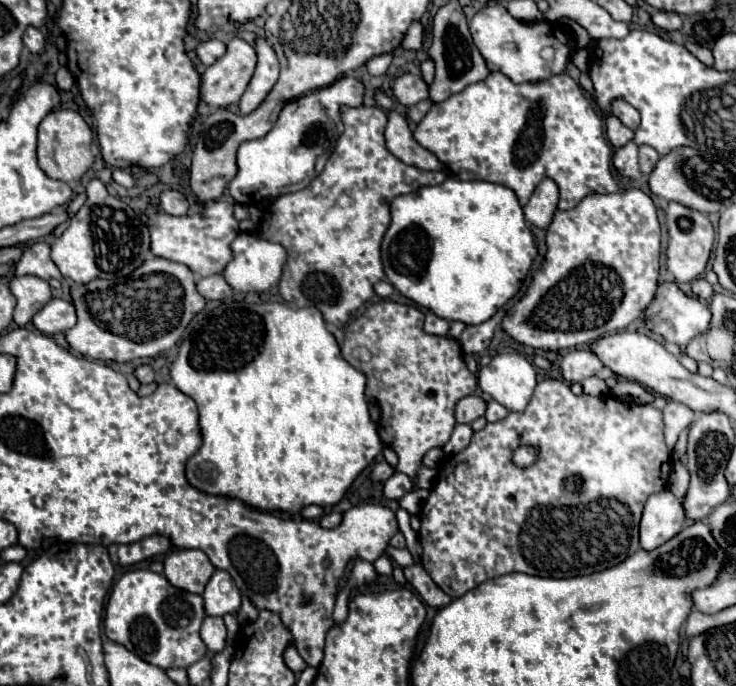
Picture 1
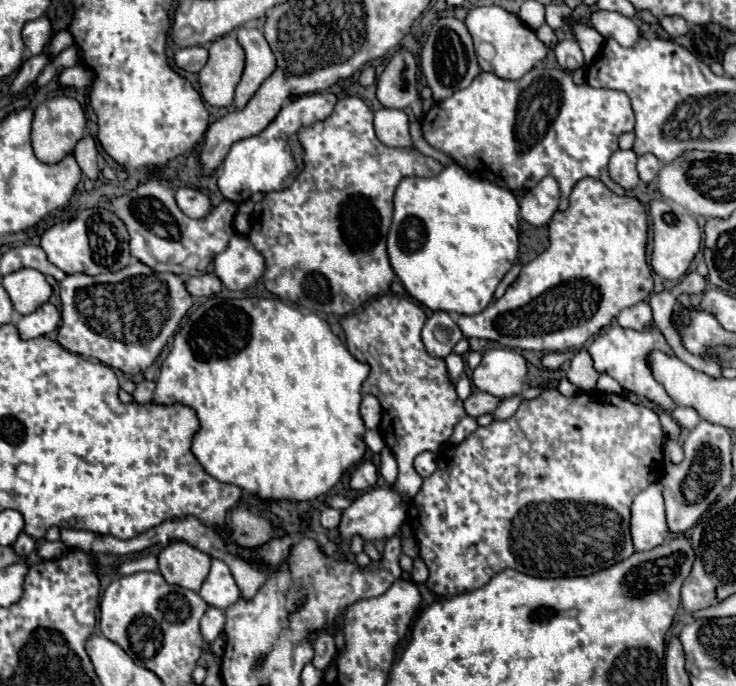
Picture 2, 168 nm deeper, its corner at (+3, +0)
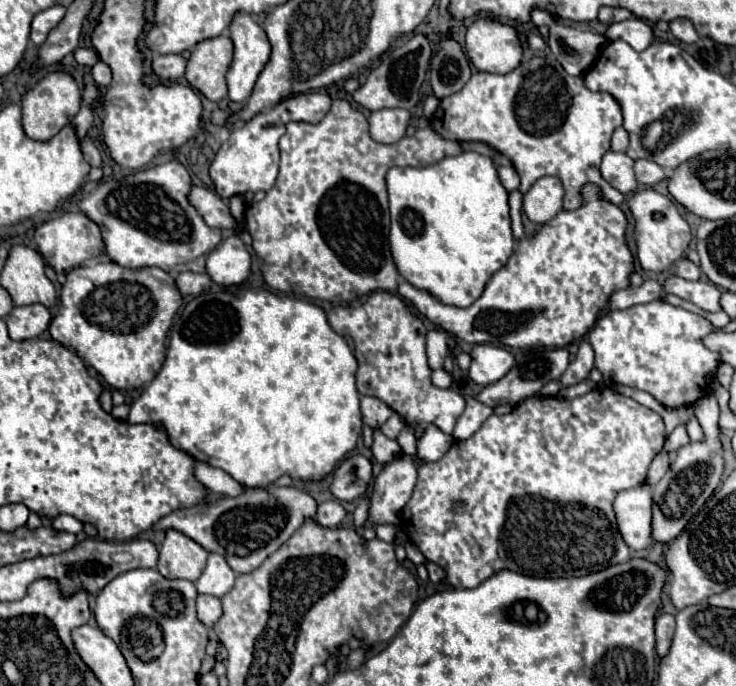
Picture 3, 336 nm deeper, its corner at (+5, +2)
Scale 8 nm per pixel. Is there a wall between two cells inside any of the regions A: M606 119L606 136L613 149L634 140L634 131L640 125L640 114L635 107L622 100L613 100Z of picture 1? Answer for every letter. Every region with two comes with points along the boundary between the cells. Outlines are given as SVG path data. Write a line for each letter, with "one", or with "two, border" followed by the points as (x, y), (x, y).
A: two, border (610, 116), (617, 117), (633, 132)

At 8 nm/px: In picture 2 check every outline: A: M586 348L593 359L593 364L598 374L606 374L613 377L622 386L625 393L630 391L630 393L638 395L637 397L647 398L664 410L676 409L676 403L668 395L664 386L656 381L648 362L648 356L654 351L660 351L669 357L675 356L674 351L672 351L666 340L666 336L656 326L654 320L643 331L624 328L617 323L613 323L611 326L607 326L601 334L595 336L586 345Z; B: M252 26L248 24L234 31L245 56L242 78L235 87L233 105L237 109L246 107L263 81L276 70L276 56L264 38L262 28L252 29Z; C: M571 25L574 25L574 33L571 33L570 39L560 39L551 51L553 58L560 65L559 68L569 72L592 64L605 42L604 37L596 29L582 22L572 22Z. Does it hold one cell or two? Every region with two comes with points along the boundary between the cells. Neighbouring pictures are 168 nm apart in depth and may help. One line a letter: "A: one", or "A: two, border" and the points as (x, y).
A: one
B: one
C: two, border (571, 36), (578, 43), (586, 64)

